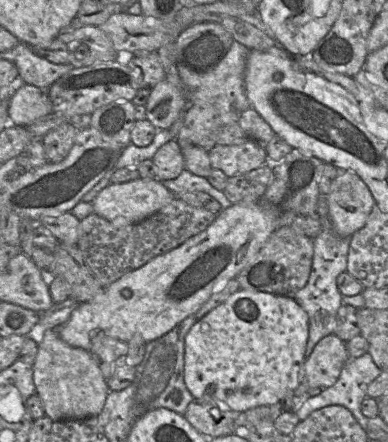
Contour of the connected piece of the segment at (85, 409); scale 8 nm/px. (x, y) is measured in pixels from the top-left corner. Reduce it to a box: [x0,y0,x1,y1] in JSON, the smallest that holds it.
[33,329,111,422]

